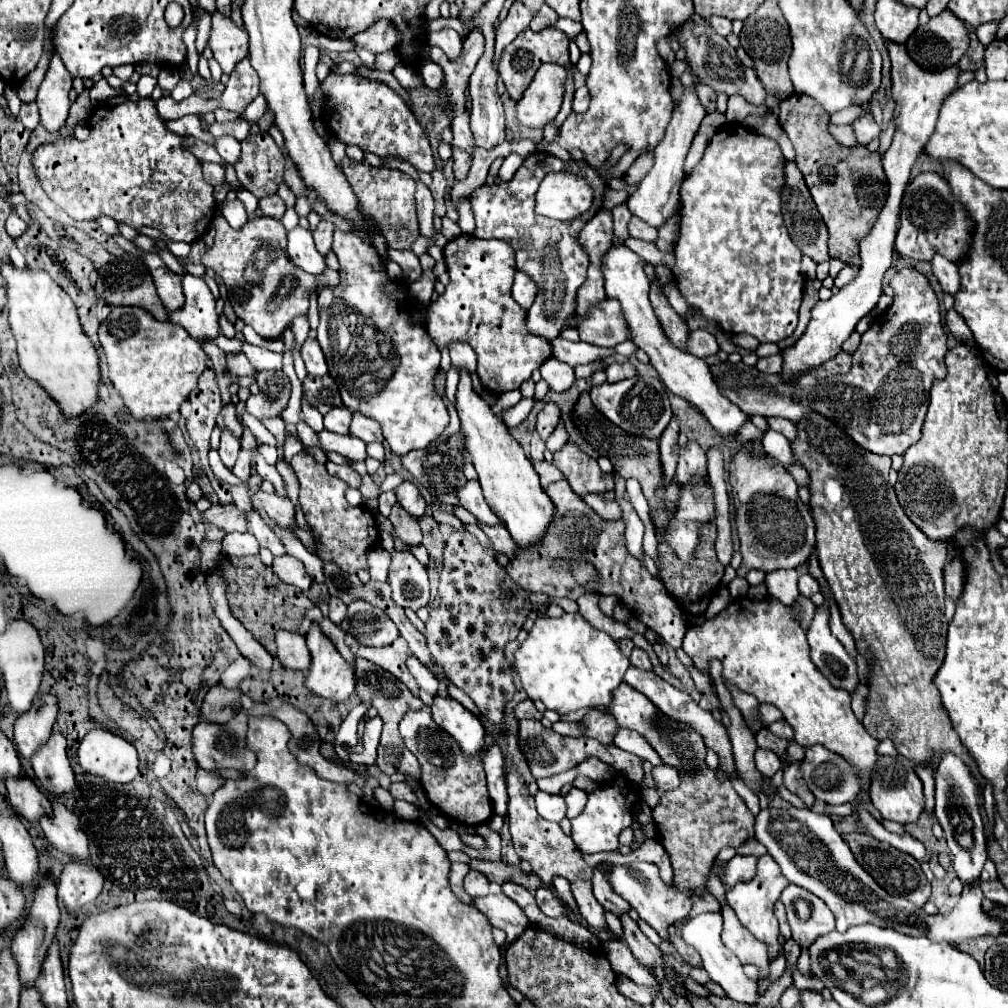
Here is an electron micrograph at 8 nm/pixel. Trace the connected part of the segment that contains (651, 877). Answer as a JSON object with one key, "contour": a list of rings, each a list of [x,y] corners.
{"contour":[[[629,863],[629,865],[613,865],[609,871],[609,881],[613,889],[629,901],[629,905],[639,913],[641,919],[645,919],[661,939],[669,941],[669,927],[677,921],[683,921],[691,911],[691,897],[697,895],[697,891],[679,891],[675,885],[663,883],[659,877],[659,869],[653,863]]]}

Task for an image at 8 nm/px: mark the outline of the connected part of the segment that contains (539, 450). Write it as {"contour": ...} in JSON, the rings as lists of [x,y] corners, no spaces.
{"contour":[[[535,431],[533,439],[531,439],[531,461],[541,461],[543,459],[543,451],[545,451],[545,441]]]}

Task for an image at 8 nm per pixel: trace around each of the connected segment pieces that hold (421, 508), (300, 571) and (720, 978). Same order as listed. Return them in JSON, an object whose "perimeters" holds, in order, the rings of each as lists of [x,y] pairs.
{"perimeters":[[[[405,481],[403,485],[397,487],[397,501],[409,515],[413,515],[417,519],[427,513],[427,503],[425,503],[423,495],[419,493],[419,489],[411,481]]],[[[283,555],[283,557],[275,557],[273,561],[273,573],[287,585],[293,585],[301,591],[307,591],[313,583],[313,579],[307,575],[303,563],[291,555]]],[[[701,913],[693,919],[689,919],[687,923],[683,923],[683,927],[679,927],[683,939],[693,945],[701,959],[703,959],[703,969],[709,973],[709,977],[719,983],[725,991],[725,995],[737,1003],[745,1003],[745,1005],[755,1005],[759,999],[759,981],[753,977],[747,977],[743,973],[743,967],[739,963],[739,959],[727,951],[727,947],[721,943],[721,927],[723,927],[723,917],[721,913]]]]}

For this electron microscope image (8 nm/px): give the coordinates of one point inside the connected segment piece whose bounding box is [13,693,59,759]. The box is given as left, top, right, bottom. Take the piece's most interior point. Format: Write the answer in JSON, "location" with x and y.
{"location":[31,728]}

